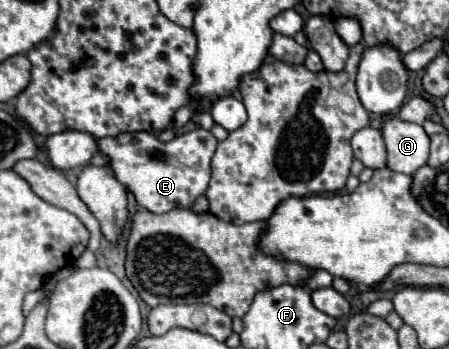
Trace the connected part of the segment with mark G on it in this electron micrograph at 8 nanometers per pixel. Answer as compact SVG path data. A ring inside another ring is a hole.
M389 118L381 128L387 144L387 168L401 174L413 174L427 164L429 136L423 126L405 122L401 118Z

